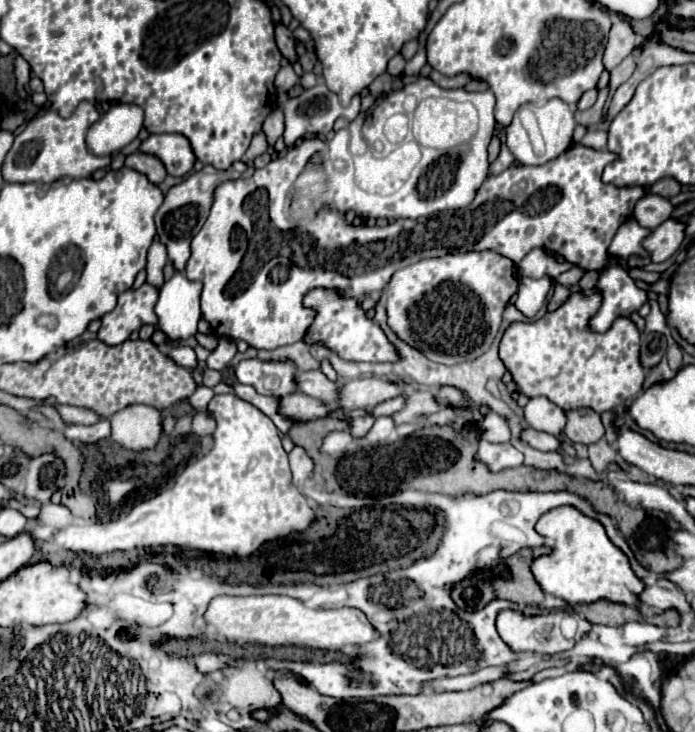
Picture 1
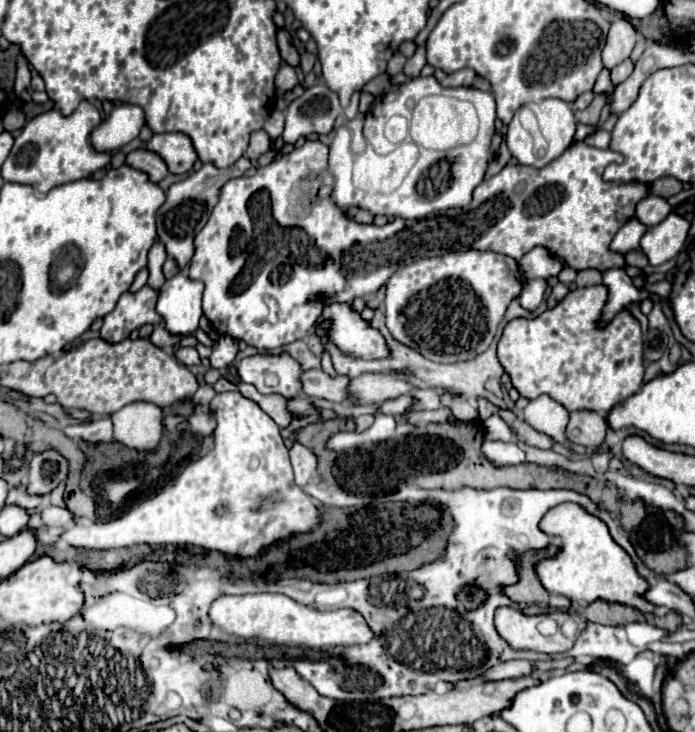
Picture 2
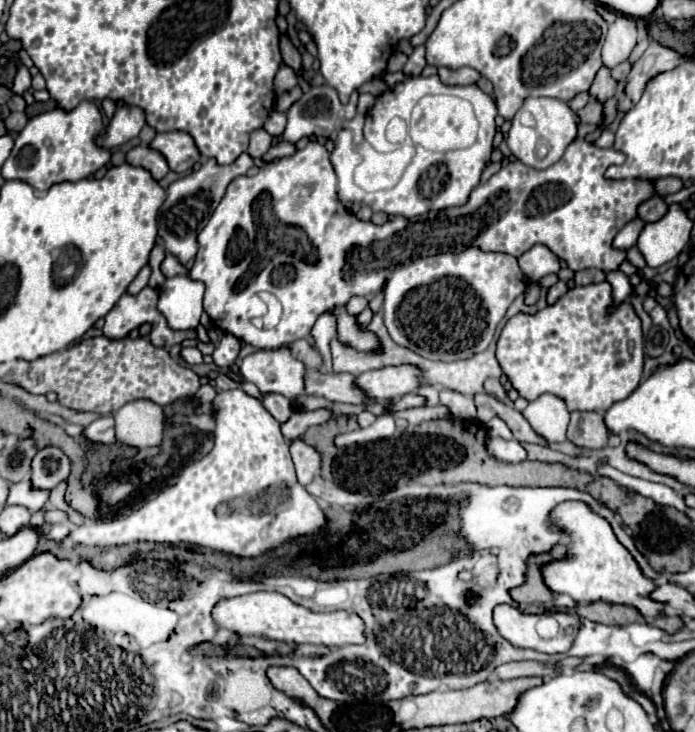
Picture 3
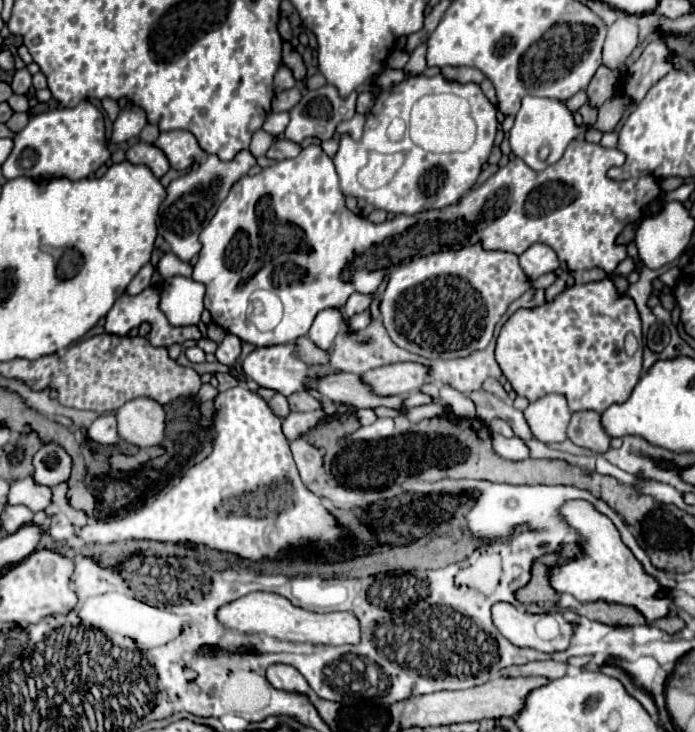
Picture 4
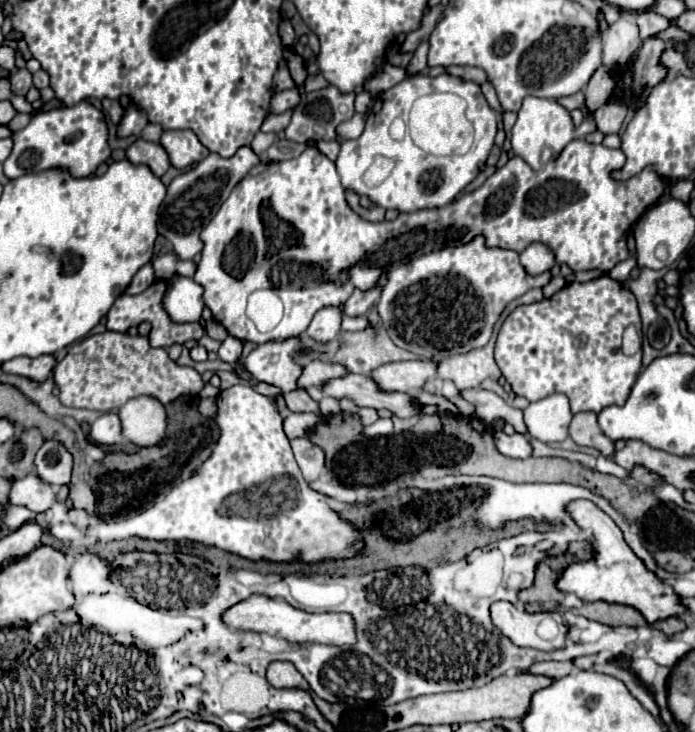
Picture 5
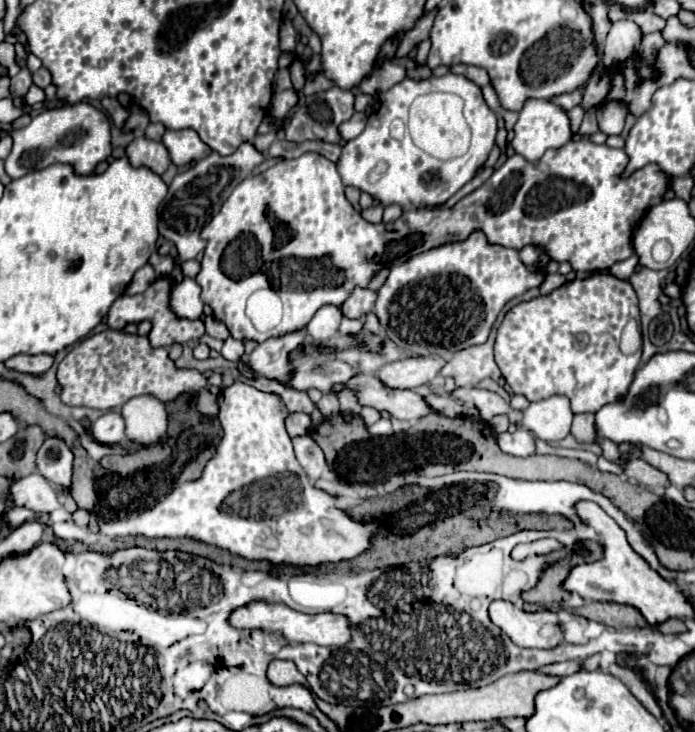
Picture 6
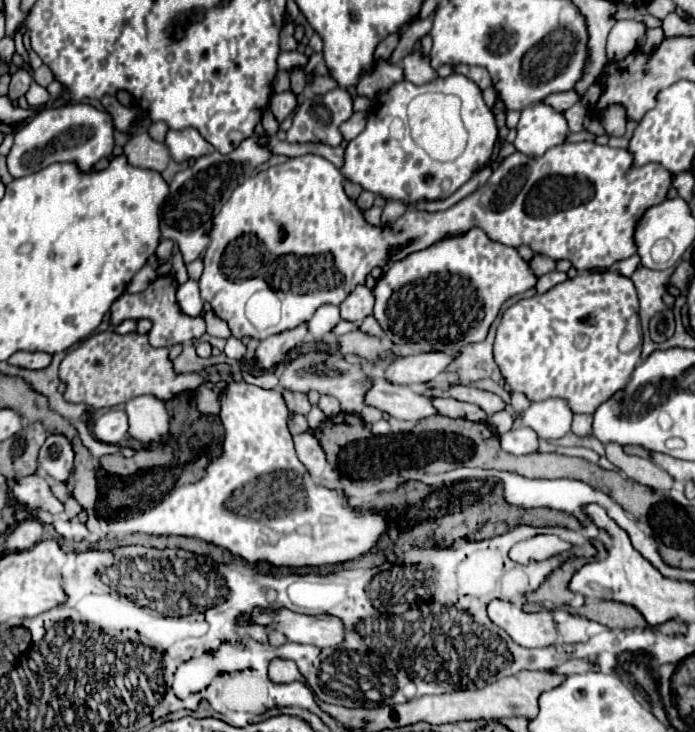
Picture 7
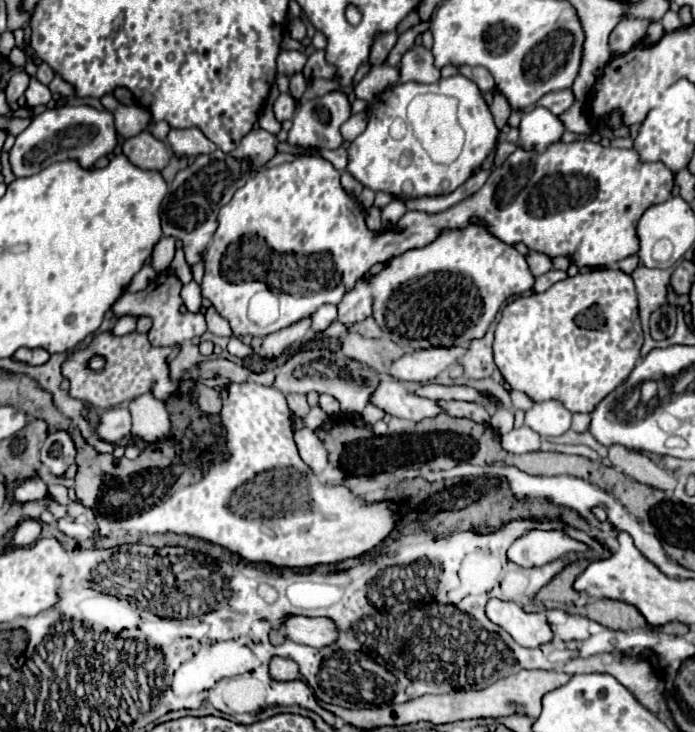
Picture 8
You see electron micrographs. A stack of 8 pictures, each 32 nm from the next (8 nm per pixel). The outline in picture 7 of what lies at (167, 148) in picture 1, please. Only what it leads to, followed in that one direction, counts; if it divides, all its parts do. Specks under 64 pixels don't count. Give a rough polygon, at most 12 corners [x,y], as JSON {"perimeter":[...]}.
{"perimeter":[[194,128],[168,130],[164,142],[178,164],[214,148]]}

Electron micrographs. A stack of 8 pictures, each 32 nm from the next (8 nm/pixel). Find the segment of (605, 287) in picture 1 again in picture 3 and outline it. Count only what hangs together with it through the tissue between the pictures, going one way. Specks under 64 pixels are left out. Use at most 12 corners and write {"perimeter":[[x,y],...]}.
{"perimeter":[[612,270],[606,282],[612,286],[612,306],[634,296],[630,278]]}

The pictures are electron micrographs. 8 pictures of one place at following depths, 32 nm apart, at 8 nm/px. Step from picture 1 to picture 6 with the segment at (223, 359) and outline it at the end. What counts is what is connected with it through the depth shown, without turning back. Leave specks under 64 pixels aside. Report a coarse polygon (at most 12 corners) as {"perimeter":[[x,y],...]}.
{"perimeter":[[224,340],[222,358],[238,362],[244,352],[242,340]]}

